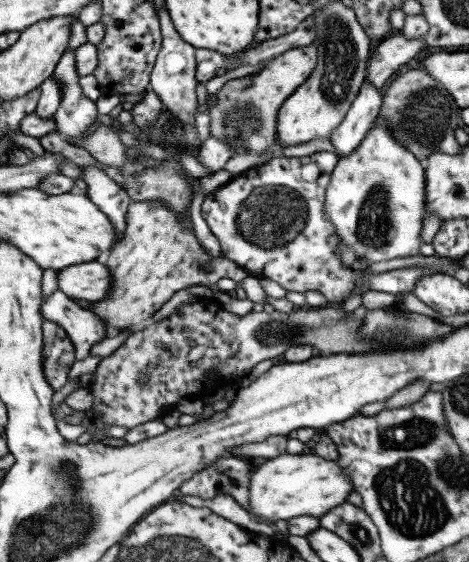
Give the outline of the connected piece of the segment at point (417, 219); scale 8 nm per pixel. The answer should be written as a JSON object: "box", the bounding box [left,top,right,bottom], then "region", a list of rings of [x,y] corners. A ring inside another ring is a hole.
{"box":[325,126,425,263],"region":[[[374,126],[365,139],[349,155],[338,158],[331,172],[331,179],[325,192],[325,213],[331,219],[340,241],[355,253],[358,259],[372,263],[420,255],[423,238],[421,227],[425,218],[425,168],[421,161],[407,151],[389,129]]]}

